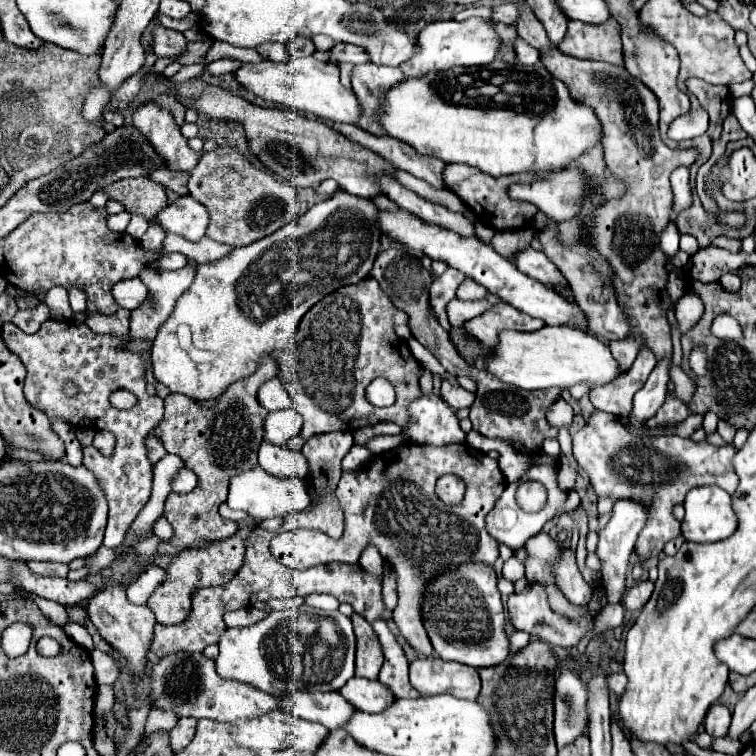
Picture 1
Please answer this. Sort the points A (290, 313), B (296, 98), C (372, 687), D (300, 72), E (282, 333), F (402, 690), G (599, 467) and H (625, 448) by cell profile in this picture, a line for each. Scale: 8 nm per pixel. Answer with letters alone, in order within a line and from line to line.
A E
B D
C
F
G H

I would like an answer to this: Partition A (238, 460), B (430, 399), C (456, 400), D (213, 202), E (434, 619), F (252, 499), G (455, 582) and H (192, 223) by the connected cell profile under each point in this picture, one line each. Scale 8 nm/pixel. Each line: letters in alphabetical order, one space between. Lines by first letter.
A
B
C
D
E G
F
H

